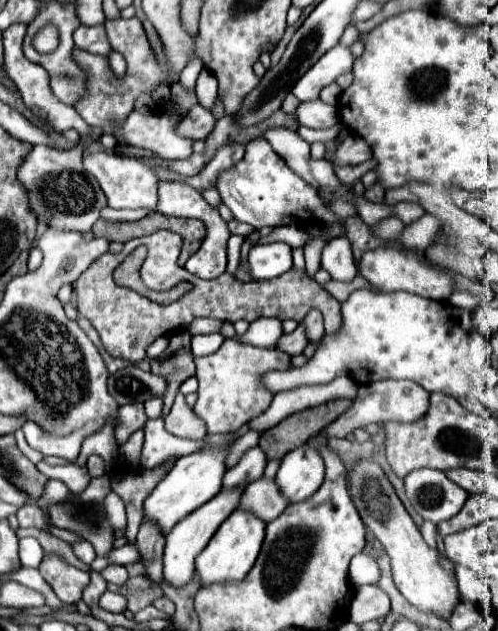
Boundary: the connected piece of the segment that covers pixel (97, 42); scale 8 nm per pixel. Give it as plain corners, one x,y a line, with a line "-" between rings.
81,25
81,27
75,29
73,39
75,39
75,45
79,49
85,49
85,51
95,53
95,55
107,57
113,51
111,45
109,45
109,39
107,39
107,33
105,33
103,25
95,25
95,27

